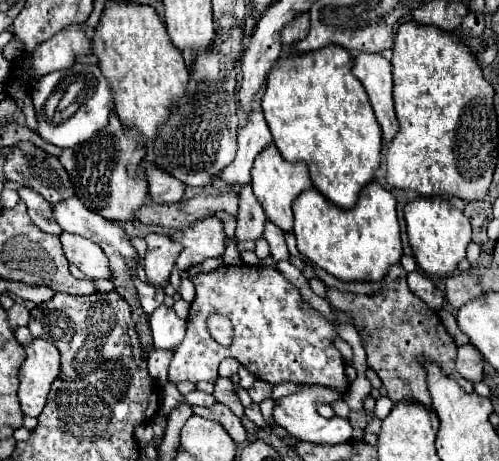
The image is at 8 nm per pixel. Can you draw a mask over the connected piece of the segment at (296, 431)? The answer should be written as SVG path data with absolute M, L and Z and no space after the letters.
M309 386L301 392L295 392L291 396L285 396L285 398L279 398L275 400L275 408L273 408L273 422L281 428L285 428L293 438L297 440L307 440L307 442L313 442L313 444L341 444L341 442L349 442L351 440L351 434L353 434L353 428L349 424L349 420L345 418L339 418L339 416L333 416L333 418L323 418L317 414L315 410L315 404L321 402L321 404L331 404L335 400L343 398L339 392L331 390L331 388L321 388L321 386Z

